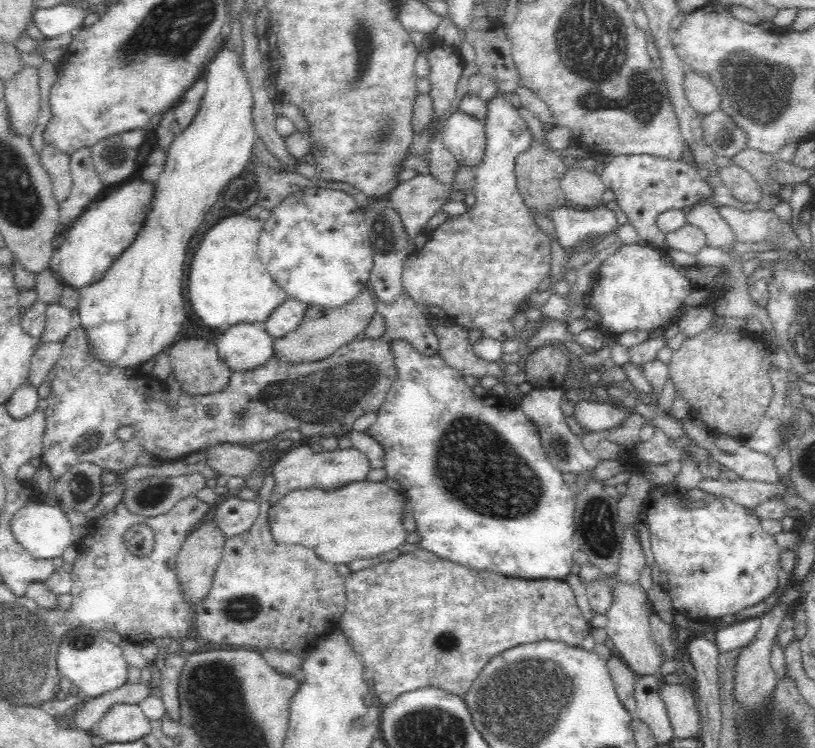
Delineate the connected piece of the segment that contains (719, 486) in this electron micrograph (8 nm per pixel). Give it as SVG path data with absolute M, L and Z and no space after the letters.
M723 475L717 479L702 478L699 482L699 488L705 493L709 492L718 497L730 497L734 503L754 509L770 496L782 498L786 494L786 486L780 481L764 483L740 478L731 480Z

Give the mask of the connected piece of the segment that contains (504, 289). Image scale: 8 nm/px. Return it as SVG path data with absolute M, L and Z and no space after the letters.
M496 84L496 94L486 102L486 116L482 118L486 131L486 150L482 162L474 168L476 203L467 208L464 214L448 216L442 224L432 229L426 244L420 249L413 249L405 258L401 274L401 294L410 297L416 305L421 306L421 310L429 306L438 307L453 324L466 330L477 329L482 337L499 341L516 336L512 318L520 311L526 296L548 277L551 263L551 238L538 227L522 201L514 177L516 157L530 146L532 134L520 117L518 108L508 103L503 94Z

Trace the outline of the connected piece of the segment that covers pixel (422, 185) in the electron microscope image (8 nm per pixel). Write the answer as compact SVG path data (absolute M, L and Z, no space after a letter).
M418 174L392 189L390 203L400 214L412 244L411 239L448 202L445 184L430 174Z

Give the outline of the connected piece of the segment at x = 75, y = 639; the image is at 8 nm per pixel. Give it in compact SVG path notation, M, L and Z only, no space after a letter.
M76 626L64 632L59 642L56 656L57 671L61 677L72 682L74 690L81 690L88 698L96 698L127 683L128 664L122 651L120 647L108 642L101 635L101 631Z

